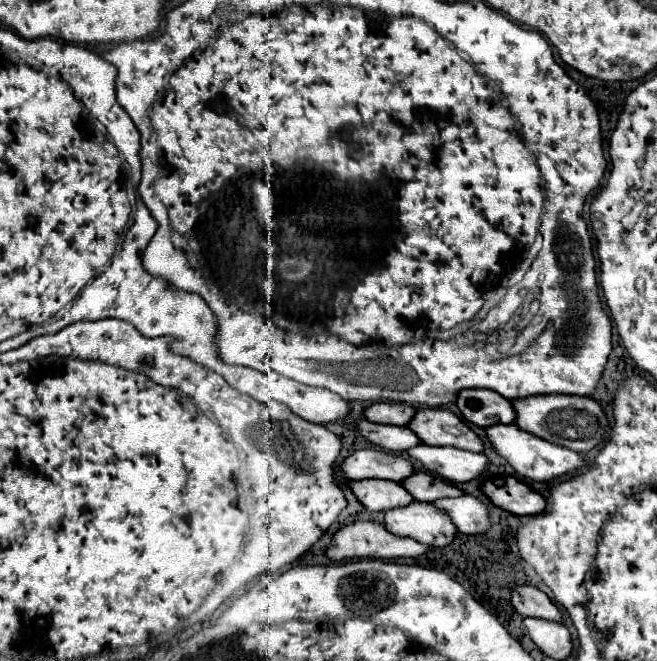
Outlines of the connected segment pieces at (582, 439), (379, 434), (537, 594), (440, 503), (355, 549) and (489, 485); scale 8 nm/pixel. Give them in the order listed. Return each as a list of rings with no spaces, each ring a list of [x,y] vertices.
[[[565,394],[527,396],[523,400],[511,400],[511,406],[515,408],[515,424],[519,428],[551,444],[575,450],[579,454],[585,454],[591,448],[595,448],[609,430],[609,420],[603,408],[587,396],[565,396]]]
[[[359,420],[355,422],[355,426],[357,426],[357,432],[367,442],[389,452],[403,452],[421,444],[419,438],[405,426],[399,428],[399,426],[387,426],[387,424],[373,424],[369,420]]]
[[[513,586],[511,604],[521,616],[545,618],[553,622],[561,622],[559,608],[549,600],[549,596],[533,586]]]
[[[463,494],[459,498],[443,498],[431,502],[435,508],[443,510],[455,528],[463,534],[479,534],[489,528],[489,518],[487,518],[487,508],[481,504],[477,498]]]
[[[353,522],[343,528],[339,528],[325,550],[325,556],[333,562],[353,560],[353,558],[381,558],[381,560],[393,560],[393,558],[415,558],[425,554],[429,548],[425,544],[419,544],[411,538],[399,538],[385,530],[383,524],[377,522]]]
[[[489,476],[481,492],[501,510],[515,516],[535,516],[545,510],[545,498],[513,476]]]

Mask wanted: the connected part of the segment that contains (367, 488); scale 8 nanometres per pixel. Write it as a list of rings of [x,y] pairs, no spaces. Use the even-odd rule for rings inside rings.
[[[351,480],[347,486],[371,512],[387,512],[413,502],[409,492],[405,492],[397,482],[389,480]]]

